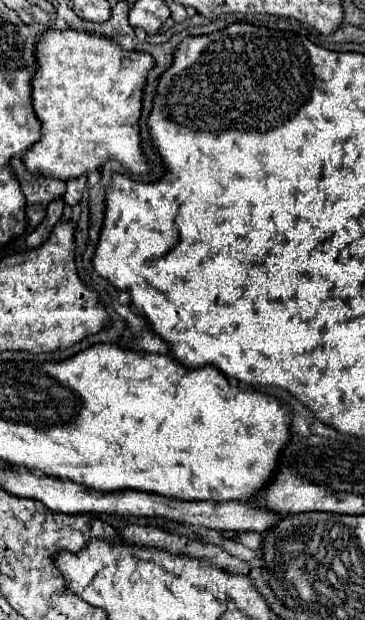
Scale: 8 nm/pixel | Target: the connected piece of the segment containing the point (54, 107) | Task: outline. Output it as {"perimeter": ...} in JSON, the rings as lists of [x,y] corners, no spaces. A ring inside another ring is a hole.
{"perimeter":[[[47,29],[45,37],[37,45],[39,69],[33,77],[33,105],[43,127],[43,137],[23,157],[25,167],[35,175],[49,175],[65,181],[97,171],[107,161],[115,159],[135,175],[149,173],[147,157],[141,149],[139,117],[143,107],[143,89],[149,71],[155,67],[155,59],[143,51],[125,51],[113,39],[73,29]]]}

